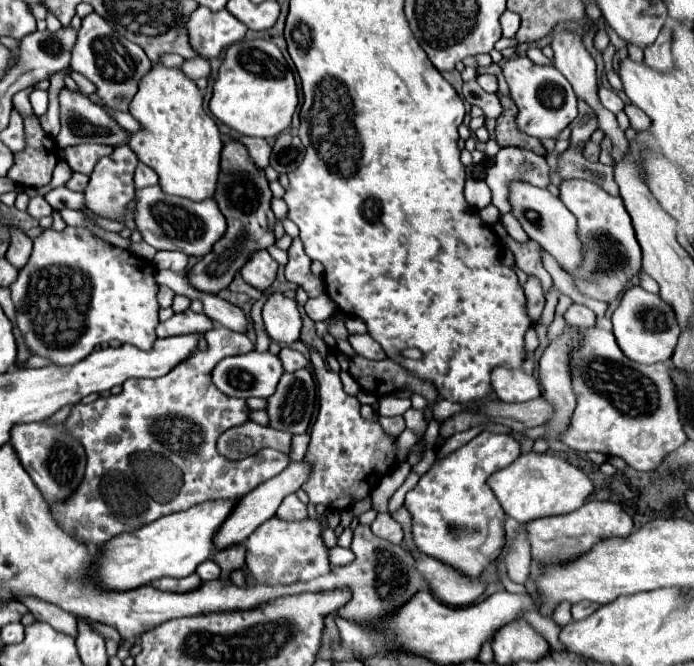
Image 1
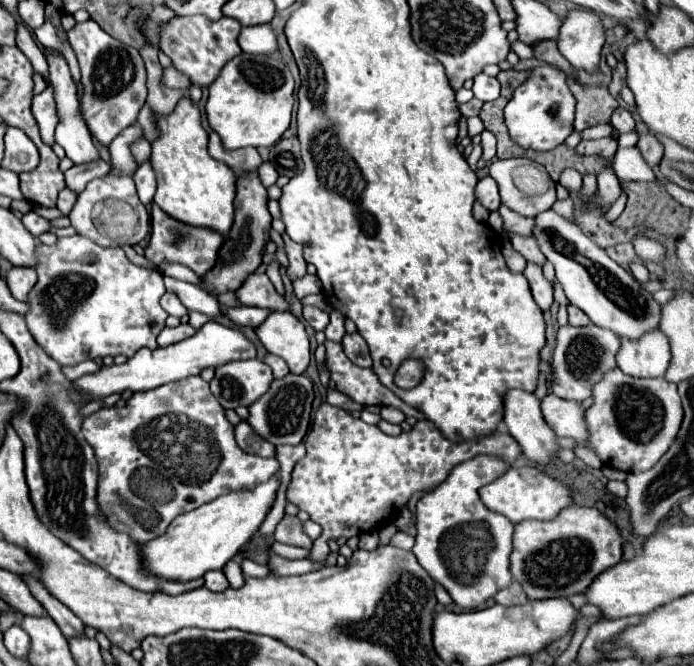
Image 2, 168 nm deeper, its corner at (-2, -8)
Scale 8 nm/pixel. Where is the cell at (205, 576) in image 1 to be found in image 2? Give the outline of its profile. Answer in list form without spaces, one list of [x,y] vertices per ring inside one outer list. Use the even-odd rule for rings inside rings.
[[[221,570],[207,572],[203,578],[205,578],[205,588],[209,588],[211,592],[223,592],[229,588],[229,582]]]

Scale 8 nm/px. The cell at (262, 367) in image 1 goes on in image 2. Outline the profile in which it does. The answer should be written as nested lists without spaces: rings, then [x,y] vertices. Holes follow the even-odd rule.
[[[259,358],[253,360],[231,360],[215,370],[213,380],[209,382],[211,394],[223,408],[249,406],[267,392],[267,386],[273,382],[271,368]]]

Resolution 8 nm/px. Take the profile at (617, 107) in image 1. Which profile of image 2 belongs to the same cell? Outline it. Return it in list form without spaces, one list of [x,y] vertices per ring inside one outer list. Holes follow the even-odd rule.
[[[617,108],[615,114],[611,116],[611,126],[619,134],[625,134],[625,132],[633,132],[635,130],[635,120],[633,120],[633,116],[625,108]]]

